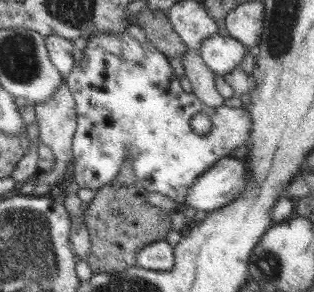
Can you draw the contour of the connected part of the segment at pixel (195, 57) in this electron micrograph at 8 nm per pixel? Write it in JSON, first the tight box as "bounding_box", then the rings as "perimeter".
{"bounding_box":[180,48,223,107],"perimeter":[[[187,48],[181,53],[180,62],[184,67],[185,78],[191,84],[191,93],[206,107],[222,106],[223,98],[214,89],[214,74],[204,65],[198,52]]]}

